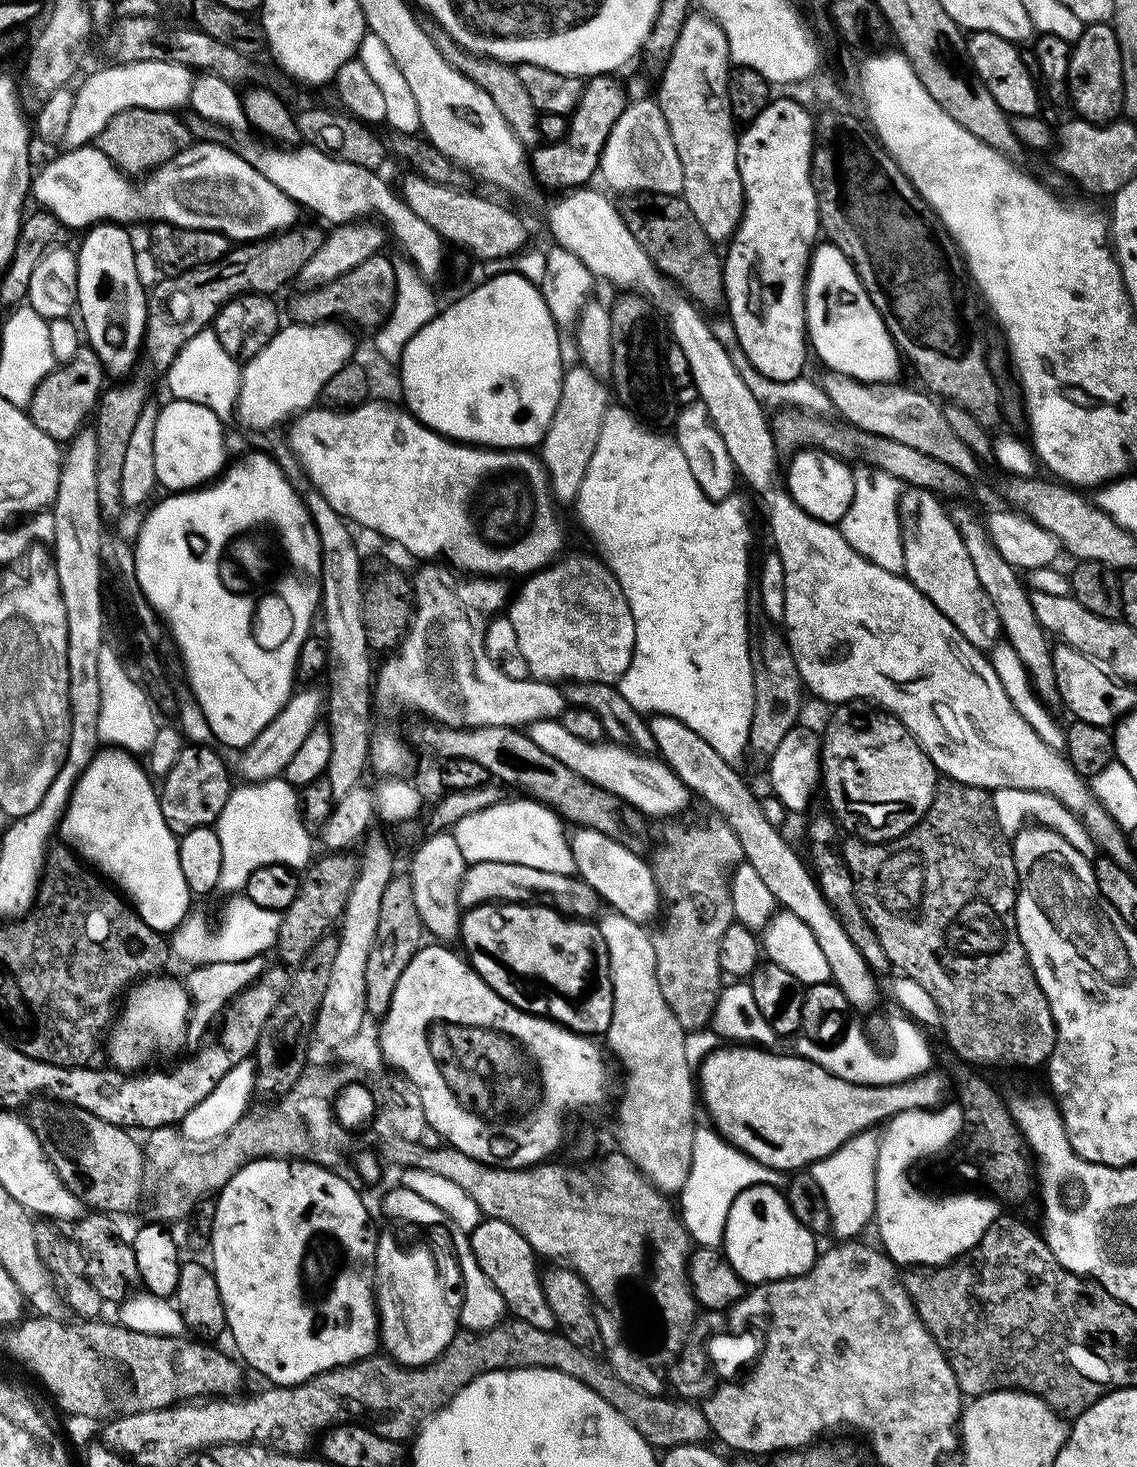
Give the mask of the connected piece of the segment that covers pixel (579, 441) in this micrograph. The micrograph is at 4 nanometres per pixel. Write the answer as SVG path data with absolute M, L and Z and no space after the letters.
M569 367L565 371L560 401L554 410L552 424L542 441L544 466L561 501L575 501L579 497L586 470L590 466L590 458L594 458L596 453L598 438L602 434L602 426L610 407L607 386L592 373L591 367L579 367Z

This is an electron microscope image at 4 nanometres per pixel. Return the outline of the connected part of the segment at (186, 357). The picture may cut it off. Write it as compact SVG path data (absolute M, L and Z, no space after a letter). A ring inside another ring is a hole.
M205 330L194 334L166 369L168 388L171 395L178 400L198 402L218 414L225 414L237 407L240 399L240 374L242 368L237 357L231 356L222 346L215 331ZM237 364L237 365L236 365Z

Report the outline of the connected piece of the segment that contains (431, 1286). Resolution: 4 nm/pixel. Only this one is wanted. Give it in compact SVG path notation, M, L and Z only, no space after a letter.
M390 1230L381 1231L377 1235L375 1289L380 1342L385 1353L396 1363L408 1368L421 1368L436 1363L449 1348L458 1331L458 1312L447 1298L449 1296L447 1289L436 1279L435 1265L431 1258L411 1246L407 1249L398 1248L397 1243L392 1242L393 1239L393 1231Z

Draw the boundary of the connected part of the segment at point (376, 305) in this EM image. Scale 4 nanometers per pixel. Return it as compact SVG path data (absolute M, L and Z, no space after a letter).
M384 254L366 258L366 262L358 262L354 270L334 278L330 282L320 284L317 288L300 290L292 300L291 319L297 324L327 324L329 322L348 322L353 320L364 328L379 329L391 314L395 304L396 280L395 266Z

